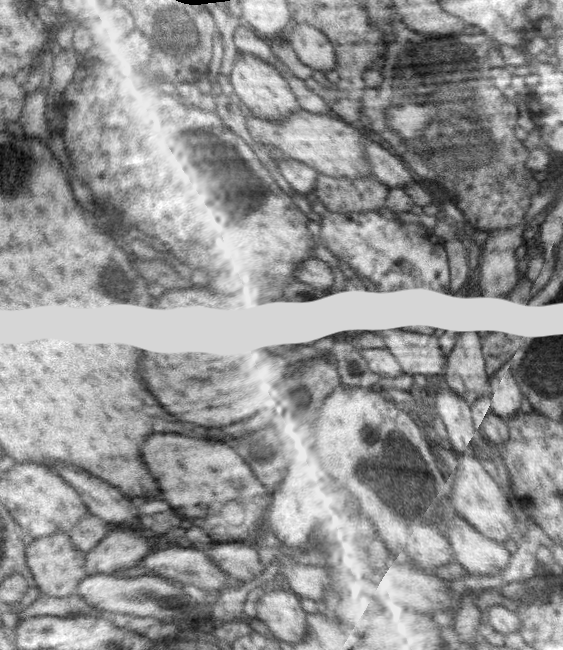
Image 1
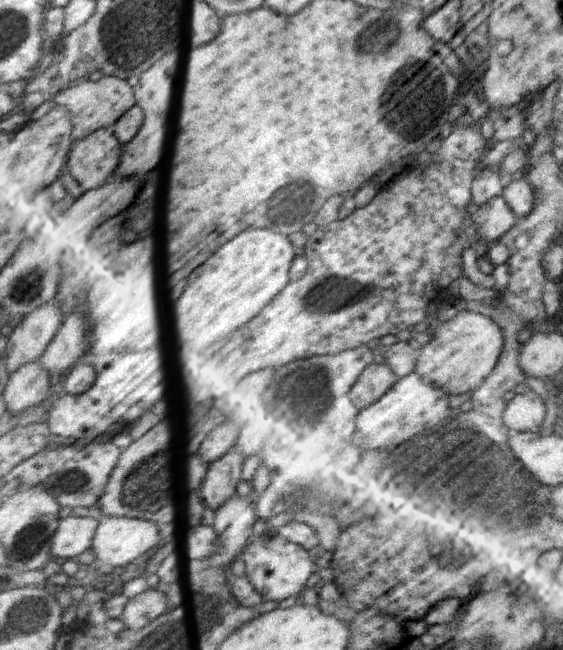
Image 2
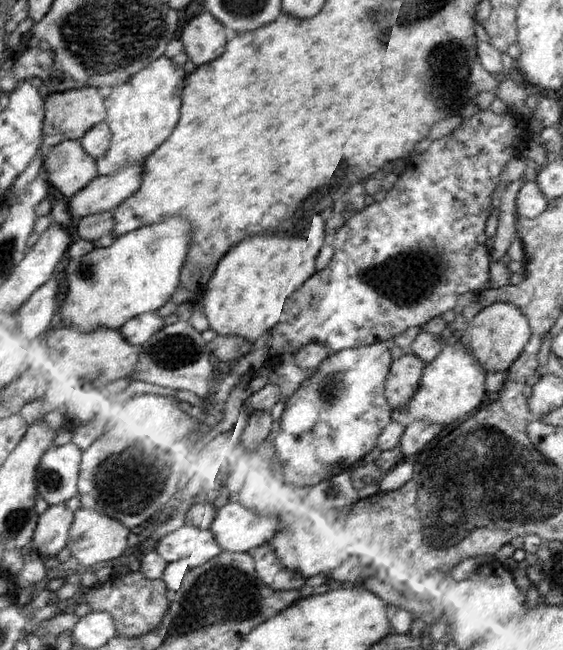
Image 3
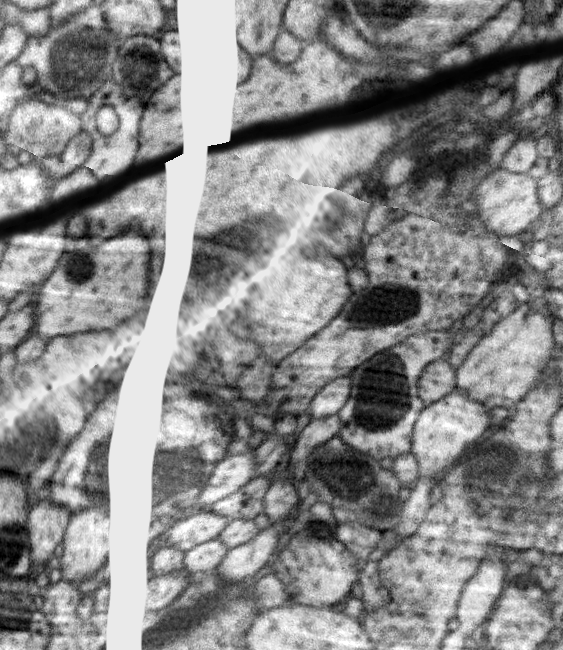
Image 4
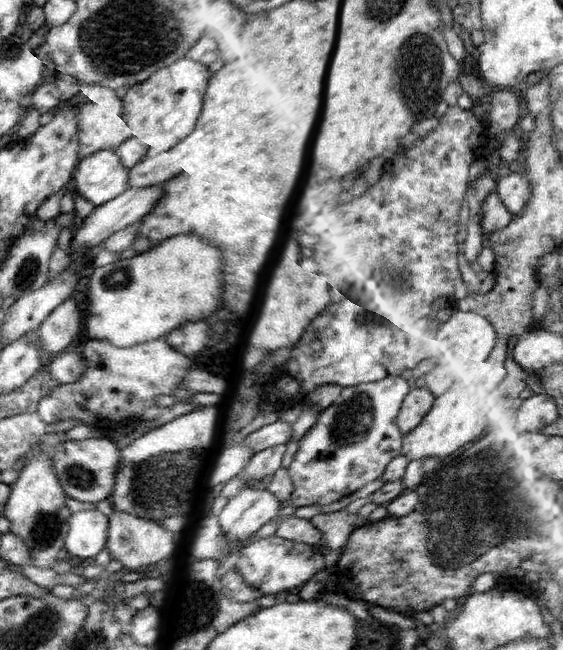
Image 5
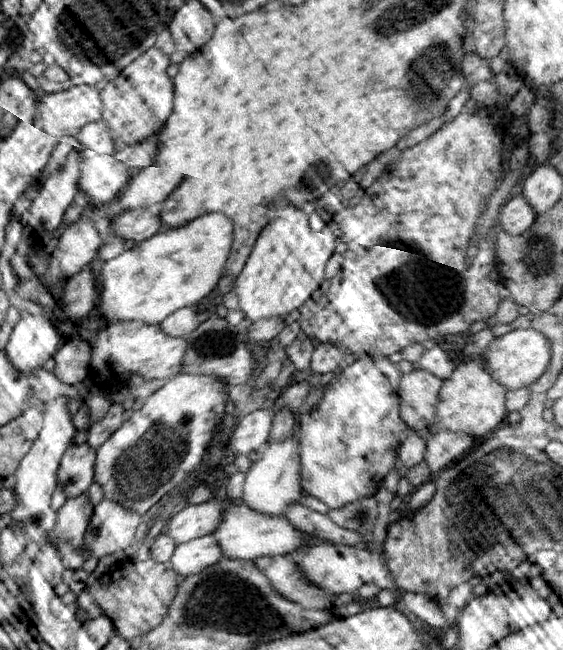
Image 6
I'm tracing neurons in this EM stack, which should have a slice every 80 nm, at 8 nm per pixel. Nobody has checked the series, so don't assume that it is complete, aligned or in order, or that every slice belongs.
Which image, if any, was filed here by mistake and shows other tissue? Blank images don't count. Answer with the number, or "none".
none

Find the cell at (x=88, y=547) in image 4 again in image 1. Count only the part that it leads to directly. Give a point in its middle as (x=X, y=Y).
(x=479, y=497)

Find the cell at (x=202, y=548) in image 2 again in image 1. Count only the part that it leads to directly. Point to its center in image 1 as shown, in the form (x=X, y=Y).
(x=466, y=373)

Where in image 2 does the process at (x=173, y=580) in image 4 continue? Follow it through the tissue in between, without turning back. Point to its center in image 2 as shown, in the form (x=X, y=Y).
(x=140, y=610)

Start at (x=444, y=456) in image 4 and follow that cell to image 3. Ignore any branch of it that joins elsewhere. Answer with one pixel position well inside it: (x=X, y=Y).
(x=454, y=384)

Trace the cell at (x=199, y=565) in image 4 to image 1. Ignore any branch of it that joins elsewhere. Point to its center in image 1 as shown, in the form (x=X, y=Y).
(x=504, y=395)

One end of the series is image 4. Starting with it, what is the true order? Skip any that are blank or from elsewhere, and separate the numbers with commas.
4, 2, 5, 3, 6, 1

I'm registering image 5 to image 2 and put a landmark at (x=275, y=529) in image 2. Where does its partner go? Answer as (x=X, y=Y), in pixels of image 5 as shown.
(x=280, y=532)

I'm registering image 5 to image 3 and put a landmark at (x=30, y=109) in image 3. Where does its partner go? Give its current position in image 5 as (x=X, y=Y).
(x=68, y=122)

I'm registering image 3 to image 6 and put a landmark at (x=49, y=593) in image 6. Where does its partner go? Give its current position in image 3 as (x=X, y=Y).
(x=32, y=588)

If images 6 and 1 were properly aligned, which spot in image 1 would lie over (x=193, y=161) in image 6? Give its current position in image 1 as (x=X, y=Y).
(x=106, y=447)

